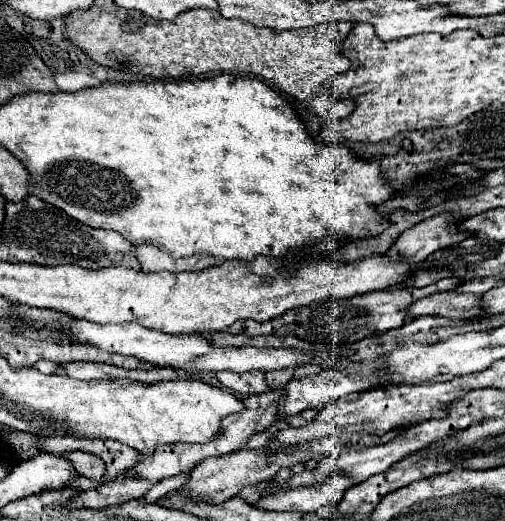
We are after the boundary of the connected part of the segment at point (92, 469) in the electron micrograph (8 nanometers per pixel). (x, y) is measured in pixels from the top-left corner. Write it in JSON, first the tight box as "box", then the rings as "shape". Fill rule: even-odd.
{"box":[65,451,107,481],"shape":[[[73,451],[73,453],[67,453],[65,457],[69,457],[69,461],[73,463],[73,467],[77,469],[79,475],[83,475],[83,477],[87,477],[87,479],[103,481],[107,469],[105,469],[103,459],[99,459],[97,455],[83,453],[83,451]]]}

